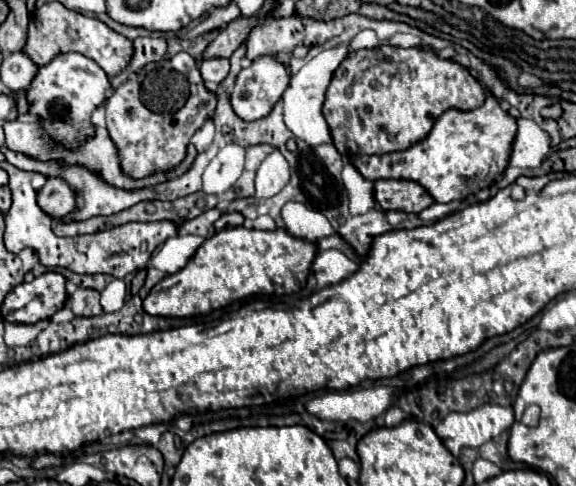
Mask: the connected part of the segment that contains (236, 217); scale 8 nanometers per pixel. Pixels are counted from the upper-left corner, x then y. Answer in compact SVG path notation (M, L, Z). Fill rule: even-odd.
M223 212L221 218L215 222L215 230L233 228L233 226L243 226L243 216L239 212Z

